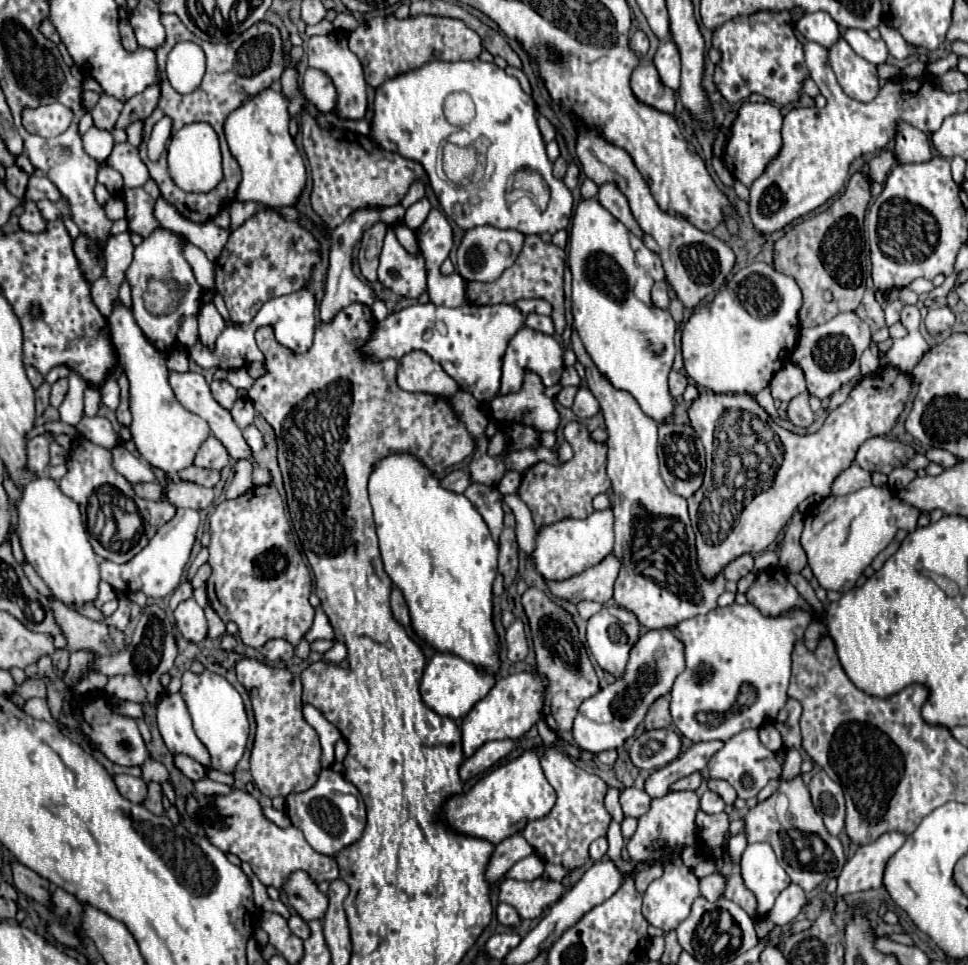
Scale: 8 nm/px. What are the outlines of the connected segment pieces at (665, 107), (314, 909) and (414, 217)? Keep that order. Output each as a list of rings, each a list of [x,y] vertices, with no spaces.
[[[641,61],[633,75],[631,75],[631,91],[633,95],[663,113],[673,113],[675,109],[675,93],[671,93],[671,89],[663,89],[663,85],[659,85],[659,75],[655,73],[655,67],[649,61]]]
[[[293,873],[291,881],[283,885],[283,891],[293,905],[293,909],[305,919],[323,919],[327,911],[327,895],[323,895],[317,885],[307,877],[307,873]]]
[[[425,197],[419,199],[417,203],[413,203],[413,205],[407,209],[407,213],[405,213],[405,225],[407,225],[409,229],[417,231],[419,225],[423,225],[423,221],[425,221],[425,217],[427,217],[429,211],[431,211],[429,201],[427,201]]]

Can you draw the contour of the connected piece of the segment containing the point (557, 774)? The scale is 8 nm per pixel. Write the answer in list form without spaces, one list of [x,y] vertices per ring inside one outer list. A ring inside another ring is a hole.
[[[555,747],[545,749],[541,755],[541,767],[547,781],[557,791],[557,803],[549,815],[529,821],[523,835],[547,863],[561,863],[567,869],[581,867],[585,861],[589,861],[589,845],[607,833],[607,825],[611,821],[611,815],[603,807],[603,793],[607,791],[607,785],[597,775],[577,767]]]

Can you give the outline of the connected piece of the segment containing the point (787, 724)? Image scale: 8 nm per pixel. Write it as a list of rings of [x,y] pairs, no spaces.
[[[789,699],[785,703],[785,707],[777,713],[773,725],[775,729],[781,733],[783,737],[783,745],[785,749],[801,749],[801,727],[799,727],[799,719],[801,719],[801,703],[797,699]]]

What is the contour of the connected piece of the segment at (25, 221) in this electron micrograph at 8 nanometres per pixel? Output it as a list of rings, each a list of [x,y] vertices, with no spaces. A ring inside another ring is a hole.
[[[23,201],[23,215],[19,217],[19,225],[25,231],[41,233],[45,229],[47,221],[43,219],[43,215],[39,213],[39,209],[37,209],[37,205],[33,201]]]

